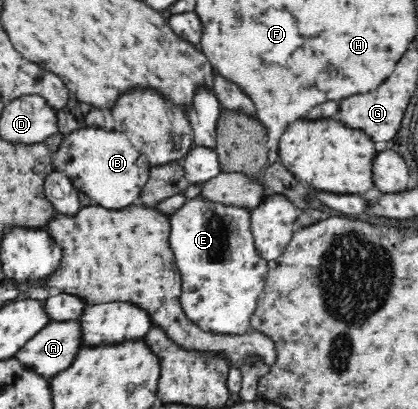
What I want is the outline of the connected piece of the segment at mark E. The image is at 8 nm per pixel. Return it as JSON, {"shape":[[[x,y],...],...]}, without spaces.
{"shape":[[[198,197],[183,204],[169,218],[173,227],[170,246],[183,275],[183,295],[180,302],[187,317],[199,327],[217,333],[242,333],[253,329],[250,319],[264,292],[268,263],[262,262],[255,251],[251,209],[240,205],[203,203]]]}

